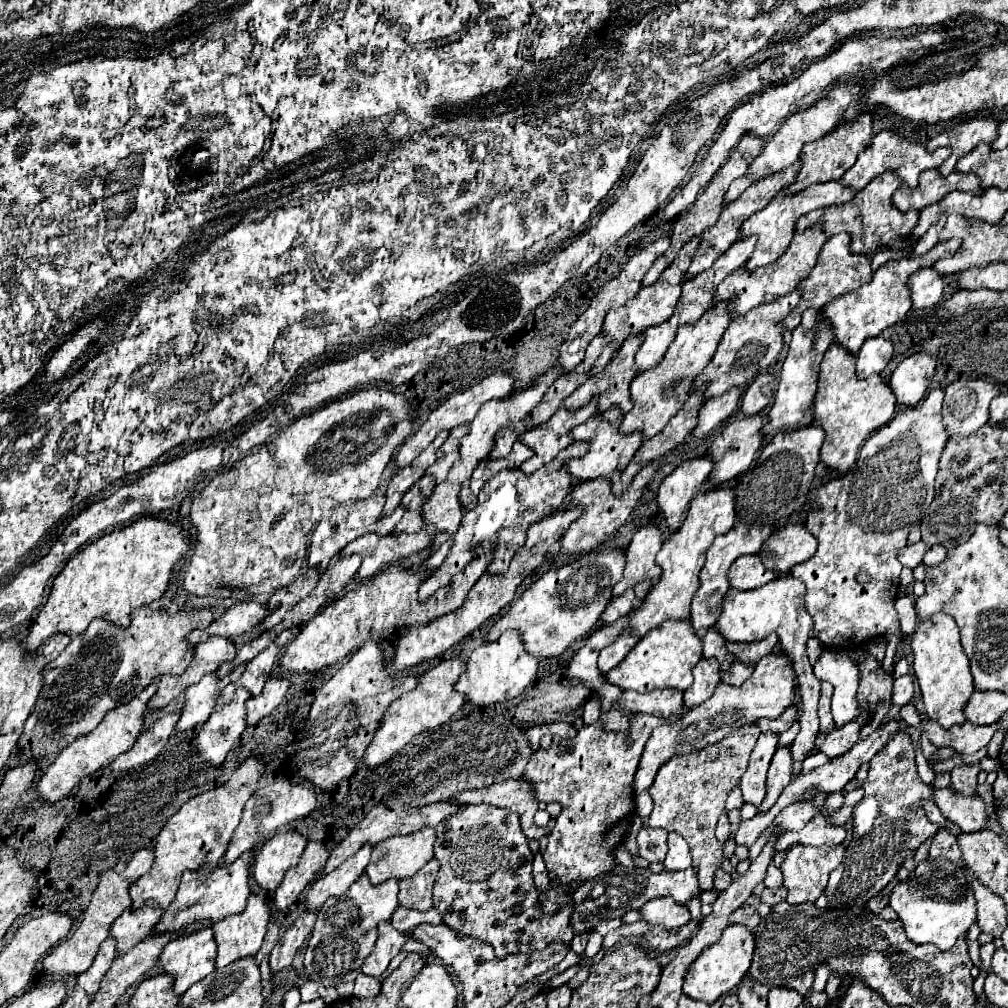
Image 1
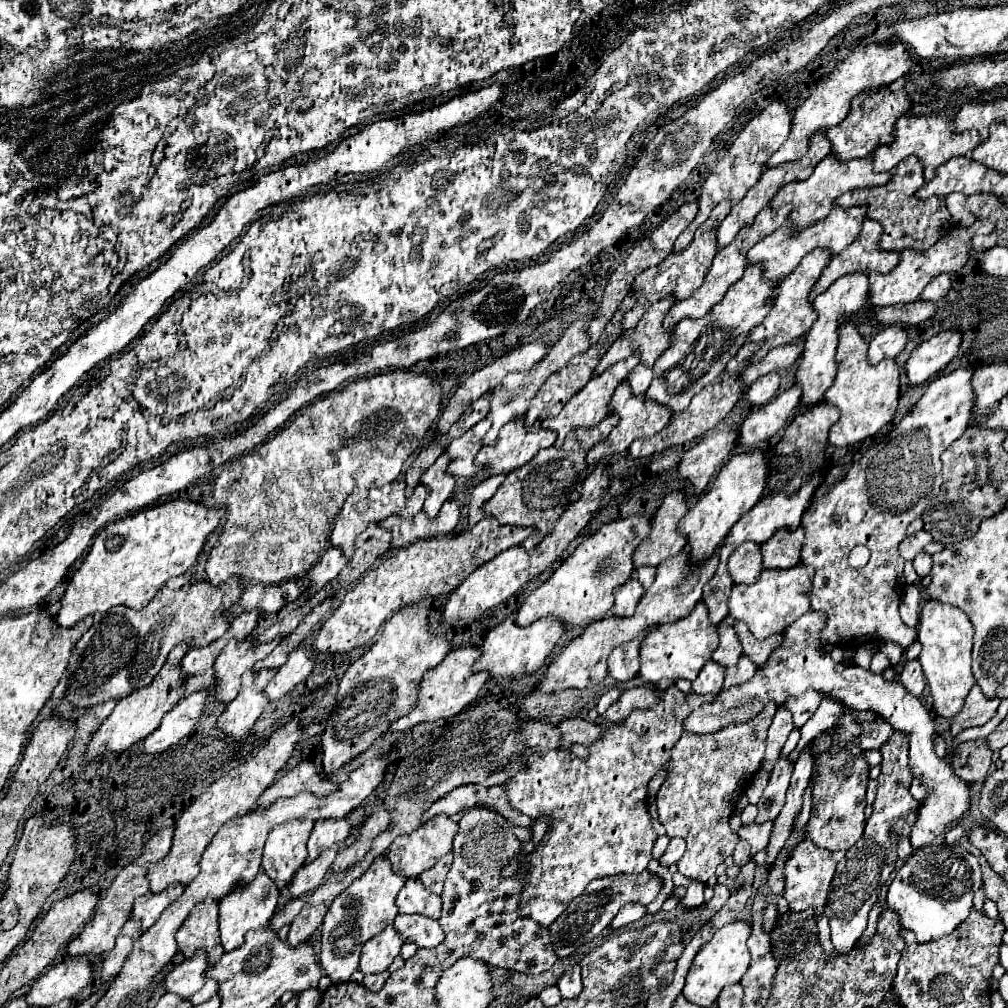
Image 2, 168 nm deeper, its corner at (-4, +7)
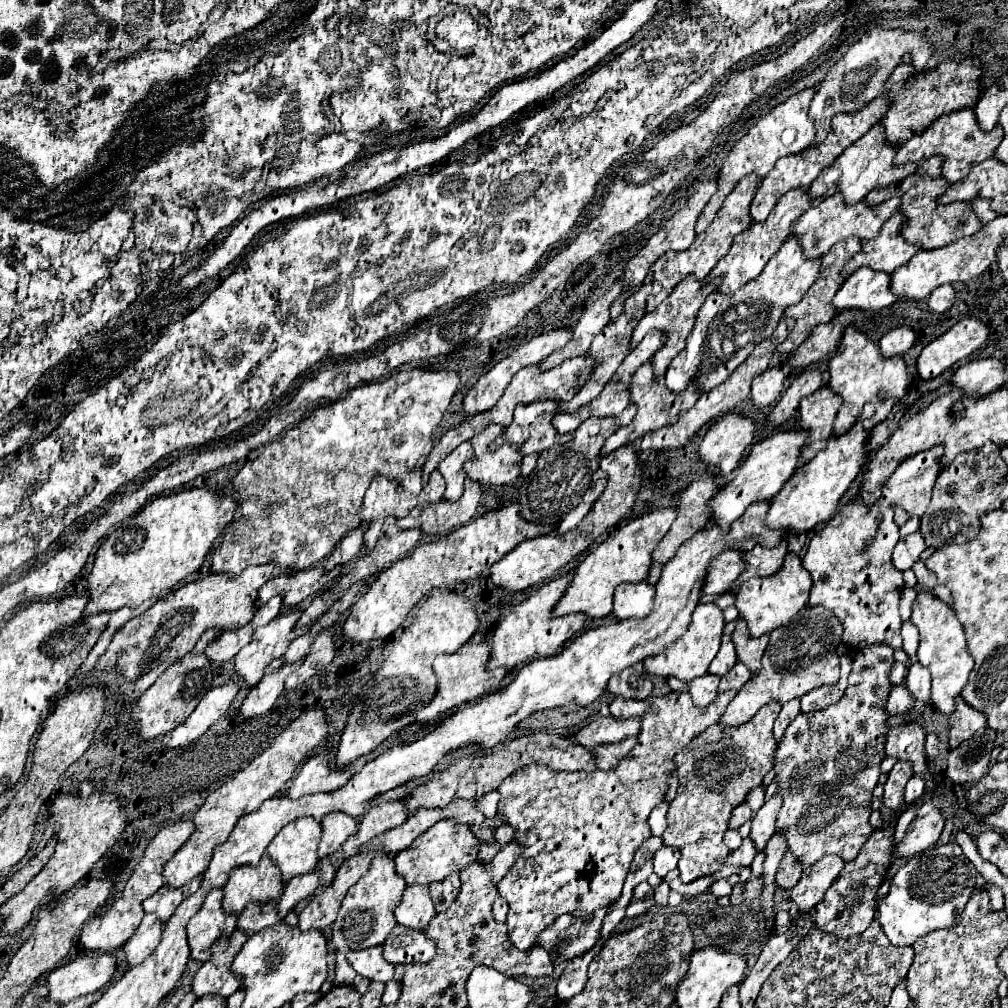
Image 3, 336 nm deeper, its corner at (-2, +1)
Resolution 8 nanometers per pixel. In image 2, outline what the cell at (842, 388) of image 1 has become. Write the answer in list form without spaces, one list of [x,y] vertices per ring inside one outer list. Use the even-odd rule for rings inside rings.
[[[845,322],[839,330],[839,346],[835,354],[837,376],[831,388],[825,392],[825,402],[837,406],[841,412],[839,422],[829,430],[829,444],[837,448],[875,436],[895,416],[899,400],[899,366],[895,360],[883,360],[877,366],[871,366],[867,362],[867,350],[869,342],[857,332],[855,324]]]

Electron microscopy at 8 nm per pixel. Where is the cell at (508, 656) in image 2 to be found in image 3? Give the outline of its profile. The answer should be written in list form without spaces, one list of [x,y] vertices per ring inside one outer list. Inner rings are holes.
[[[569,574],[553,578],[541,590],[537,590],[533,596],[529,596],[525,602],[515,606],[515,610],[511,614],[505,616],[505,620],[493,632],[491,654],[487,664],[488,670],[494,670],[499,667],[511,670],[515,666],[529,664],[531,660],[553,656],[553,654],[557,654],[563,648],[563,644],[569,638],[573,638],[585,626],[587,616],[583,616],[583,614],[567,614],[567,616],[561,616],[561,618],[551,616],[551,608],[561,598],[561,594],[567,588],[567,584],[569,584]]]

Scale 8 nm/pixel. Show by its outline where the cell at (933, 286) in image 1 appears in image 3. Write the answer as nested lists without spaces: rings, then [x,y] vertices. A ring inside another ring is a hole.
[[[945,284],[945,286],[939,286],[939,288],[935,288],[931,294],[929,294],[929,308],[933,310],[933,312],[945,312],[945,310],[949,310],[951,306],[953,306],[953,302],[955,302],[955,292],[953,292],[953,286],[951,284]]]

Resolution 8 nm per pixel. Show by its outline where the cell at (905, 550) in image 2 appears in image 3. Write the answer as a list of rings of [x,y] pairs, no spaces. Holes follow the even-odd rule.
[[[915,532],[915,534],[909,534],[907,538],[901,538],[893,550],[893,564],[895,568],[899,570],[909,570],[917,560],[919,560],[919,554],[927,548],[921,532]]]

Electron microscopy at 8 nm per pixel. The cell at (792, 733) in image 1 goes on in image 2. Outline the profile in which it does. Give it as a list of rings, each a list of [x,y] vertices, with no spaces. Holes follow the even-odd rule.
[[[795,727],[792,730],[791,734],[789,735],[789,737],[781,751],[780,756],[787,757],[790,754],[790,752],[795,750],[795,748],[798,745],[800,736],[801,736],[800,729]]]

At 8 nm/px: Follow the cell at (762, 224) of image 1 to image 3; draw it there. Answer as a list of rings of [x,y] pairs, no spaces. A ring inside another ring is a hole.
[[[875,124],[865,136],[861,136],[857,142],[853,142],[831,166],[827,166],[815,182],[809,184],[807,194],[811,198],[819,198],[825,194],[833,194],[839,192],[843,196],[843,202],[847,204],[857,204],[859,200],[865,198],[867,192],[871,192],[873,188],[887,188],[893,186],[897,182],[901,182],[903,178],[907,178],[909,174],[913,174],[917,170],[919,164],[911,162],[911,164],[903,164],[903,166],[893,166],[893,158],[895,158],[897,148],[885,142],[883,136],[883,128],[879,124]]]

